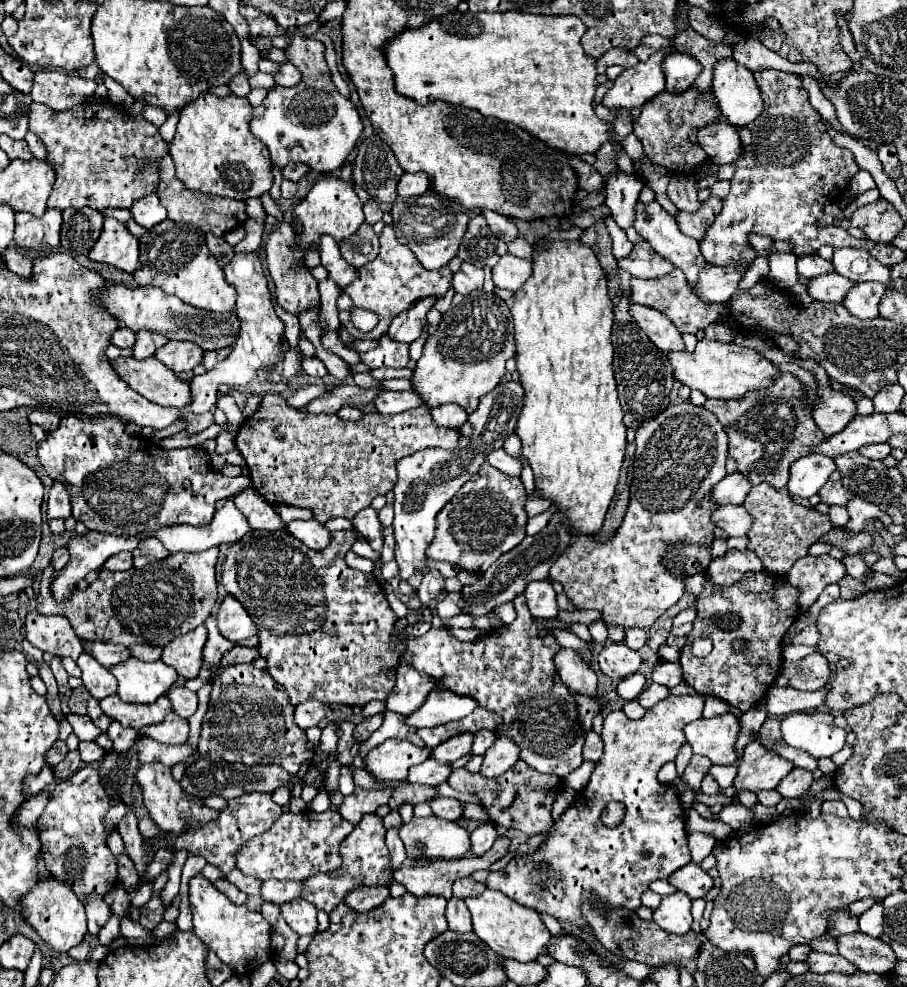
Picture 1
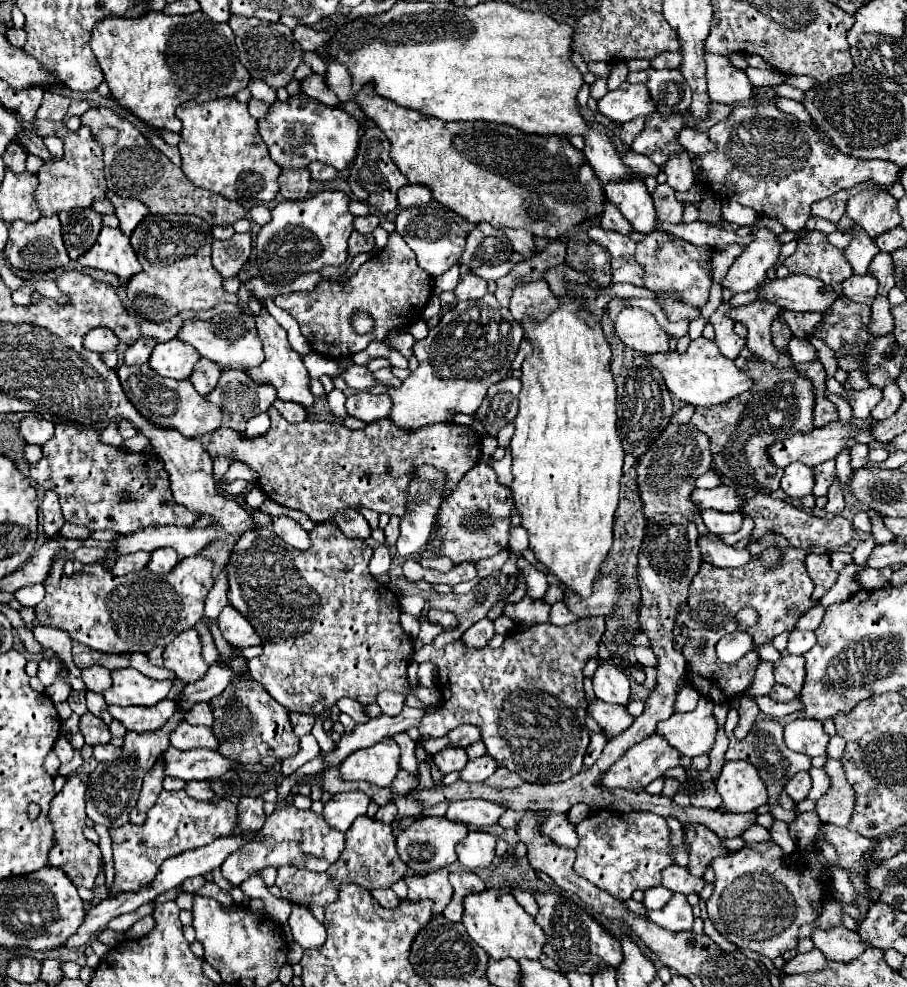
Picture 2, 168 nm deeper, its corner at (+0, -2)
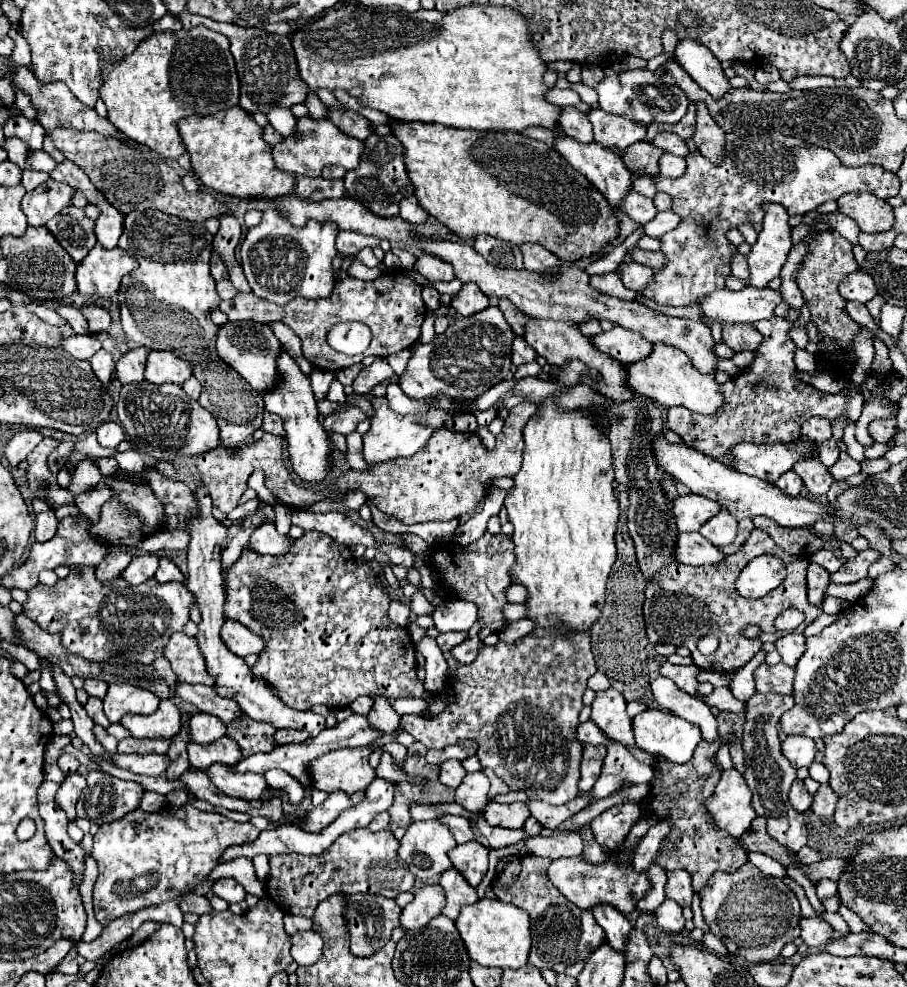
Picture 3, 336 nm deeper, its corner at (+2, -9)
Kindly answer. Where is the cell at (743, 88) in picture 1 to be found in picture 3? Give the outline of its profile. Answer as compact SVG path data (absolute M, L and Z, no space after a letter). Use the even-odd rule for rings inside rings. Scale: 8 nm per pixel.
M679 41L673 51L673 57L675 61L679 57L679 65L689 73L689 77L713 97L721 97L721 93L727 93L731 89L717 57L697 41Z

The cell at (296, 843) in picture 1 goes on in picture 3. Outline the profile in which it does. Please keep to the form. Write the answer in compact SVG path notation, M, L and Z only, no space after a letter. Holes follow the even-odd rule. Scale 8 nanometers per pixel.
M219 879L219 881L215 881L213 893L217 897L221 897L223 901L227 901L229 905L241 901L241 885L235 879Z

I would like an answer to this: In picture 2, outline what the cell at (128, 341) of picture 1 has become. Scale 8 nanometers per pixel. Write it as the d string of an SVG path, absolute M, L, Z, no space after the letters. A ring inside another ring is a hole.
M95 328L87 334L85 342L83 342L89 350L93 352L111 352L117 348L119 344L119 336L111 330L111 328Z

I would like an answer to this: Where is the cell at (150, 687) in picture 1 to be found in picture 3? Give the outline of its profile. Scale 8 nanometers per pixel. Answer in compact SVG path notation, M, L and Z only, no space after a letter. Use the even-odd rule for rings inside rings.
M113 683L113 685L109 685L103 705L105 705L107 719L111 723L119 723L121 717L127 713L151 715L157 709L159 699L141 687L133 687L127 683L121 683L121 685Z

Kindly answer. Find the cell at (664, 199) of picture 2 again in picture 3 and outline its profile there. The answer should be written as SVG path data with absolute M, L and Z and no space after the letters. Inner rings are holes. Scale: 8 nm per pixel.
M631 189L619 205L621 205L621 211L625 211L633 221L637 221L641 225L649 223L657 215L653 199L637 193L635 189Z

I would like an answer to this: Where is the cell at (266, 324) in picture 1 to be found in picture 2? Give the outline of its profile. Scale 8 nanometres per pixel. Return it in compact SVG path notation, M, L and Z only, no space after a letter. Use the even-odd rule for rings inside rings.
M261 306L259 314L255 316L255 324L257 324L257 336L263 342L265 360L261 362L261 366L257 366L257 368L245 368L243 372L255 384L271 384L271 386L275 386L281 400L299 402L299 404L311 408L313 406L313 394L309 392L309 374L307 374L303 362L301 362L301 356L289 346L287 332L273 320L273 316L265 310L265 306Z

